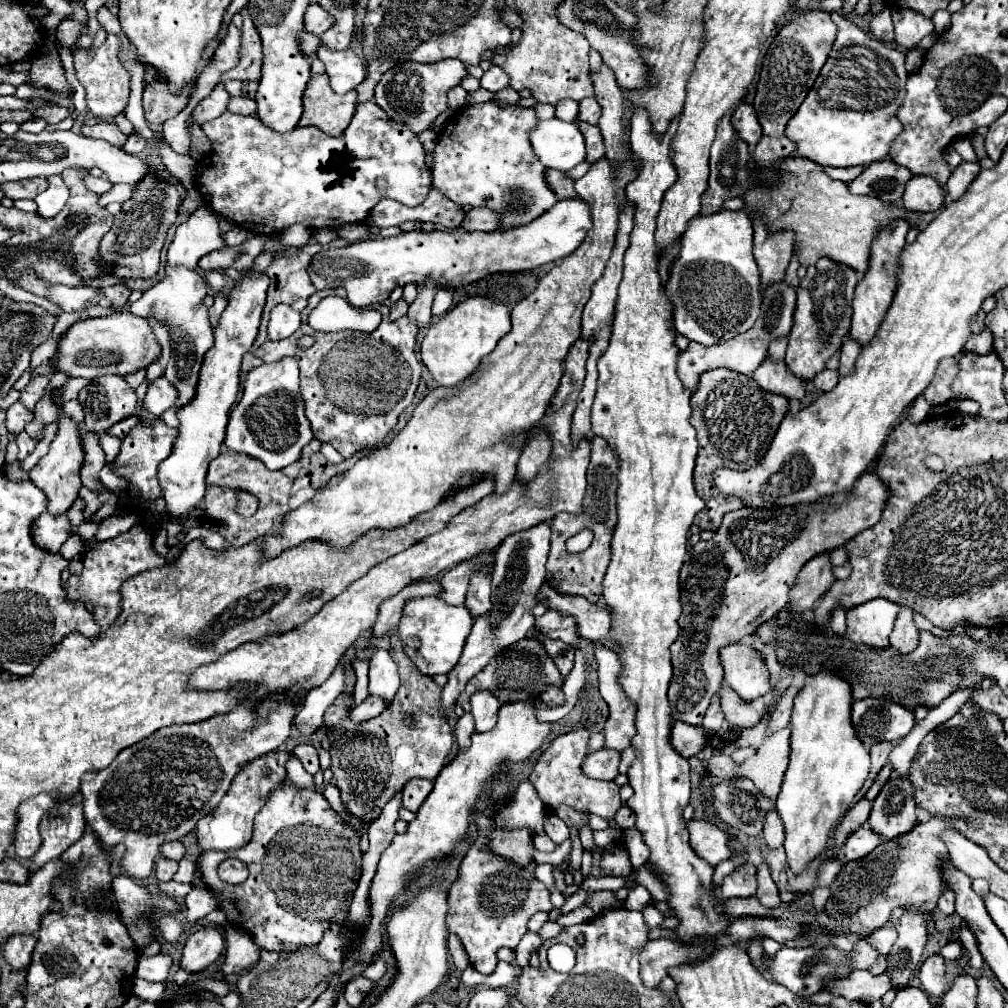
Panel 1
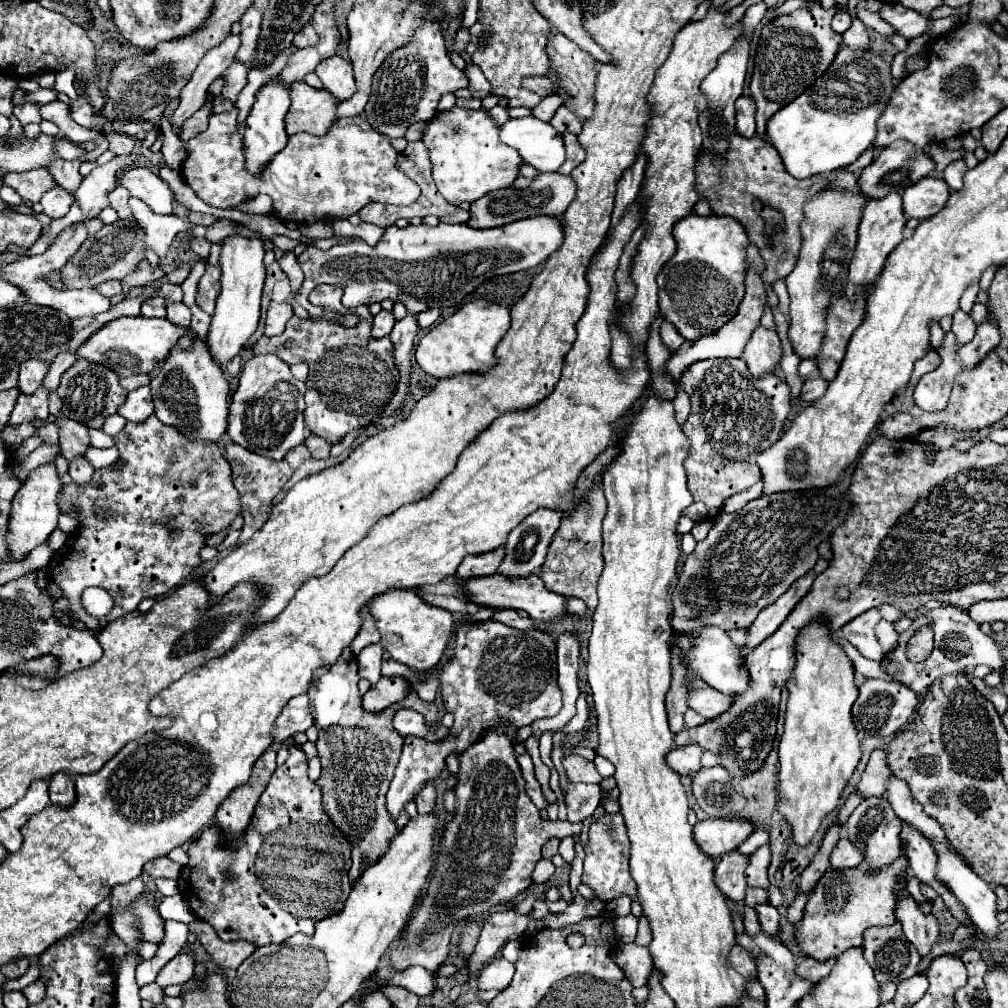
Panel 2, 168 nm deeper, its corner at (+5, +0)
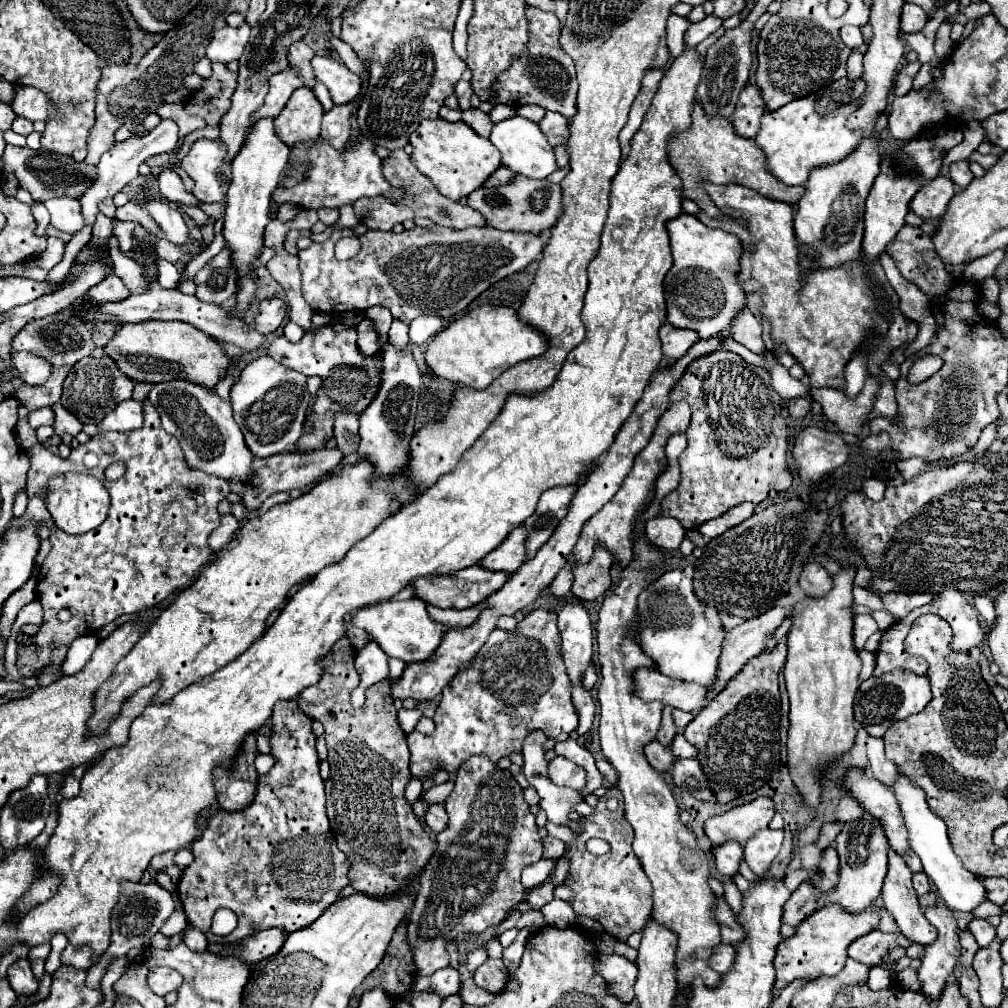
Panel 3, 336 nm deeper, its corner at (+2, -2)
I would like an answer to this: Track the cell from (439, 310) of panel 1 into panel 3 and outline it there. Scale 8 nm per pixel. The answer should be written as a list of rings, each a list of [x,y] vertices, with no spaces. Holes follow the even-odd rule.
[[[422,315],[410,323],[410,343],[414,345],[424,345],[428,343],[436,333],[442,329],[442,319]]]

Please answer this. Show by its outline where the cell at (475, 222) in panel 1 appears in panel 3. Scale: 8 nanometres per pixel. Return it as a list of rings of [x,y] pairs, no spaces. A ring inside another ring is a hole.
[[[518,175],[506,187],[480,187],[468,195],[468,205],[482,213],[486,225],[502,231],[532,231],[542,233],[550,229],[562,215],[562,187],[550,183],[548,179],[528,179]]]

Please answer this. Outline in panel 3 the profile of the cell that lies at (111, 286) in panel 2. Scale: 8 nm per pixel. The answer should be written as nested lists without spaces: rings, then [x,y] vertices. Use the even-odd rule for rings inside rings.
[[[116,275],[106,277],[102,283],[94,285],[88,293],[90,293],[90,299],[92,299],[94,303],[104,303],[104,301],[122,301],[122,299],[126,299],[126,297],[130,295],[128,289],[124,287],[122,279],[116,277]]]

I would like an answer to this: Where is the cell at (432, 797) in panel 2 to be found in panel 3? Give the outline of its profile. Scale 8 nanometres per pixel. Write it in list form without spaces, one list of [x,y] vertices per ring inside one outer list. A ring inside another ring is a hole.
[[[430,805],[428,811],[426,811],[426,815],[424,815],[424,821],[426,821],[426,825],[432,831],[440,833],[446,827],[446,823],[448,823],[448,815],[446,815],[446,811],[444,811],[442,805]]]

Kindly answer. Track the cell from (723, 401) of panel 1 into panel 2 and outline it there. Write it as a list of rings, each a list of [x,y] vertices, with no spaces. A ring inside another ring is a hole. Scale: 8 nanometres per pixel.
[[[703,359],[693,363],[681,375],[679,387],[691,399],[691,413],[681,429],[689,439],[685,471],[693,505],[683,515],[693,521],[713,521],[727,497],[745,491],[761,479],[757,455],[781,437],[791,409],[789,387],[775,373],[751,377],[743,359]]]

